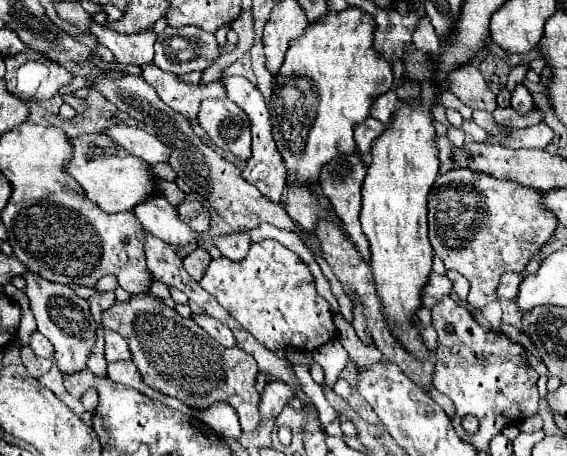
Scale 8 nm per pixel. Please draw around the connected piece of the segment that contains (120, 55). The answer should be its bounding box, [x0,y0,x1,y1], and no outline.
[90,19,166,65]

